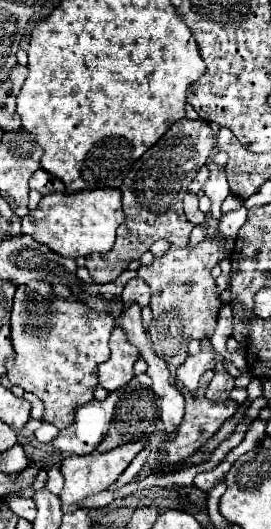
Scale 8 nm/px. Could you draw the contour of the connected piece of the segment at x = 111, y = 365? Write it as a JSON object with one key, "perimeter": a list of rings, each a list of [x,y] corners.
{"perimeter":[[[115,326],[111,340],[111,358],[99,366],[99,386],[105,390],[119,390],[133,378],[133,364],[139,360],[137,348],[127,340],[125,330]]]}

